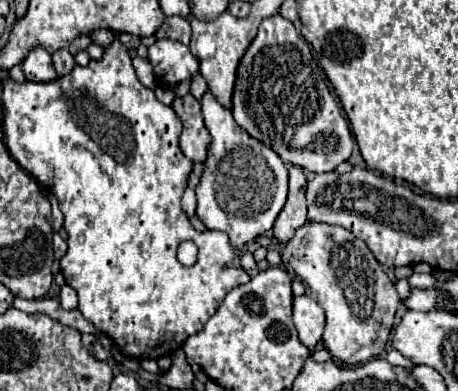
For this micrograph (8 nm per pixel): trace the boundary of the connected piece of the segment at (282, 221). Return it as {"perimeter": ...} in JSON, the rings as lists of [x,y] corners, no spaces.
{"perimeter":[[[290,165],[290,193],[282,213],[274,225],[274,237],[280,243],[288,243],[294,237],[294,231],[308,223],[308,207],[306,207],[306,183],[308,177],[302,167]]]}

